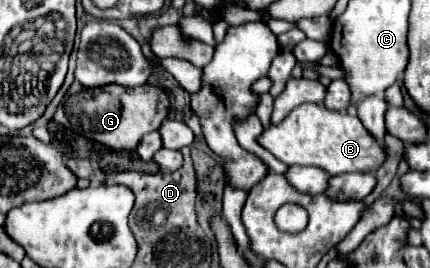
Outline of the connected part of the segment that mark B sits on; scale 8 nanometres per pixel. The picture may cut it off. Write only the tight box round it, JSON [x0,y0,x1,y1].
[257,103,385,175]

